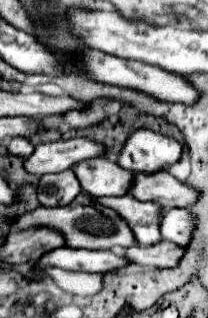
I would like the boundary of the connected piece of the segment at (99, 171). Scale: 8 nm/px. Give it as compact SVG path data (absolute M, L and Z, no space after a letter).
M106 157L86 159L72 167L82 189L94 197L126 195L126 187L132 181L132 173L118 167Z

